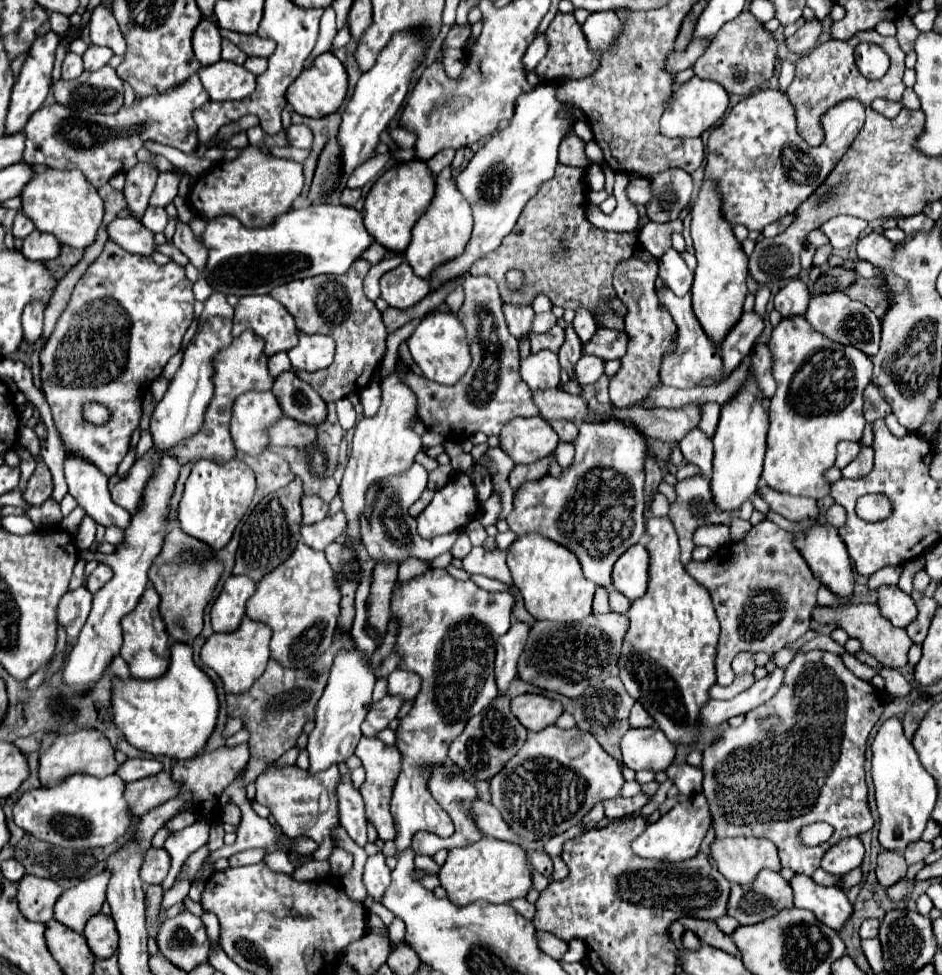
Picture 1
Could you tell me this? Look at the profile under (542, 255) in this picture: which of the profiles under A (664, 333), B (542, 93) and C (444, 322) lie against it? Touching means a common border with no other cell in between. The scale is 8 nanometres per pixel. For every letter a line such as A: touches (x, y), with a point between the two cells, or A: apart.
A: touches (614, 288)
B: touches (516, 220)
C: apart

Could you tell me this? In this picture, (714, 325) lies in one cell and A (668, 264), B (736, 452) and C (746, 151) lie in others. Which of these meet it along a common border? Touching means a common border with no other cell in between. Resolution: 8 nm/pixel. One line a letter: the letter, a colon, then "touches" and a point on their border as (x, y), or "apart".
A: touches (691, 283)
B: apart
C: touches (720, 202)

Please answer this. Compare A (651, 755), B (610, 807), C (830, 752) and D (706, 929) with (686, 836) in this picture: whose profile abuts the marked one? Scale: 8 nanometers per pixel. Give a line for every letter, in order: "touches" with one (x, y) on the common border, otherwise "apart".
A: apart
B: apart
C: touches (709, 807)
D: apart

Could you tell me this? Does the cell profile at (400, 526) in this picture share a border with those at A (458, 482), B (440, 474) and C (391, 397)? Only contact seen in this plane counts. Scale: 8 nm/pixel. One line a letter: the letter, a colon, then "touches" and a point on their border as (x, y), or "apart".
A: touches (436, 536)
B: touches (428, 479)
C: touches (366, 493)

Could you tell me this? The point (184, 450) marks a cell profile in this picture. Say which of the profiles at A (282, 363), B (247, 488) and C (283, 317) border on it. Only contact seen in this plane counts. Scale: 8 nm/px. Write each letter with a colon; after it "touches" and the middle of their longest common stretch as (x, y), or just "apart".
A: touches (269, 369)
B: touches (216, 462)
C: touches (259, 336)

